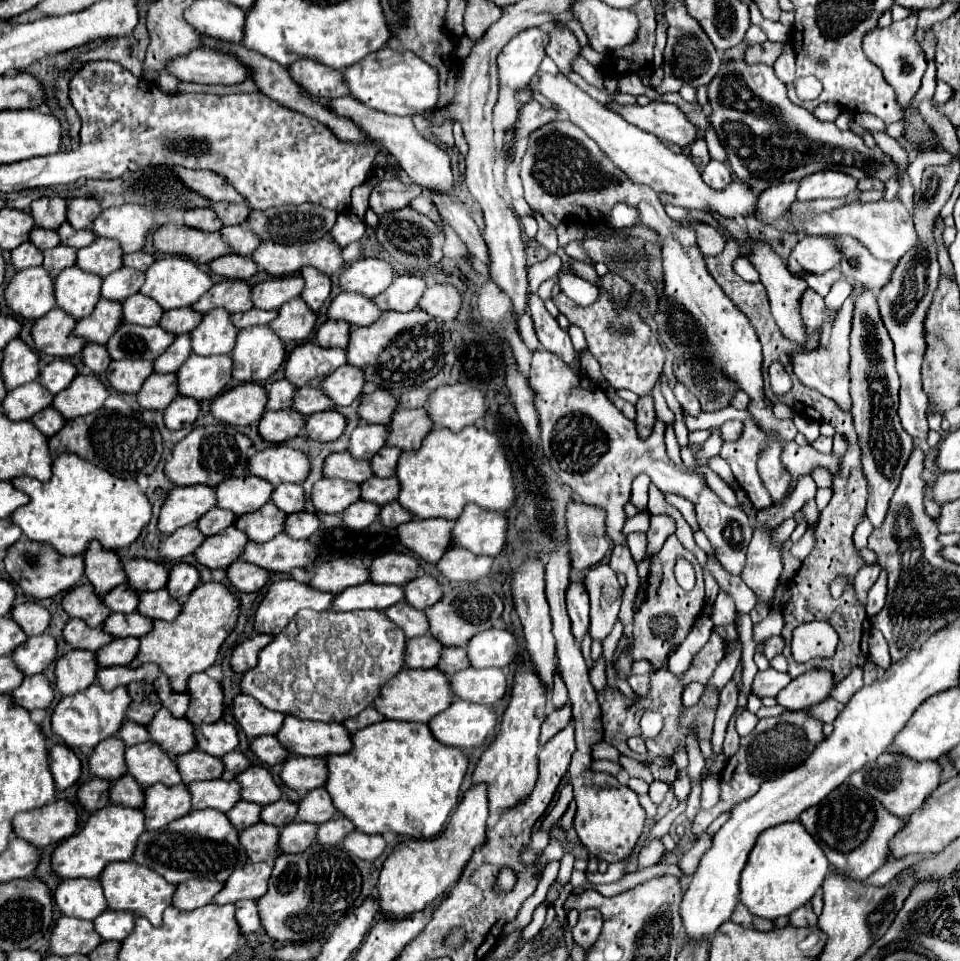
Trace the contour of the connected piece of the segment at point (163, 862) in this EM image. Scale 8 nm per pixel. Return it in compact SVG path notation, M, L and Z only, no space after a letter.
M192 810L190 814L170 822L168 826L144 832L138 840L134 862L156 870L172 884L182 884L190 878L208 878L226 882L228 876L248 862L246 850L240 846L238 830L230 826L226 814L218 810Z

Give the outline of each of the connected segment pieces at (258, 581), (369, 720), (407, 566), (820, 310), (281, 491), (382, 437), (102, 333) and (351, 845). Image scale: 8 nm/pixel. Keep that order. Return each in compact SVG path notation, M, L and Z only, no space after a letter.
M236 560L228 568L230 584L240 592L258 592L268 582L268 570L258 568L256 564L248 564L244 560Z
M370 706L370 708L362 710L358 716L350 718L350 720L344 720L344 726L354 734L354 732L358 732L358 730L362 730L362 728L370 726L370 724L382 722L382 720L384 720L384 716L382 716L382 714L378 714L374 706Z
M388 552L378 556L372 562L372 582L376 584L398 584L404 586L410 580L418 576L420 562L412 554L400 554L400 552Z
M808 288L802 296L802 318L804 318L804 324L806 324L806 330L808 330L808 344L806 344L806 352L814 350L818 346L818 340L820 340L820 332L822 332L822 322L824 322L824 310L826 310L826 304L824 304L824 298L820 294L816 294L812 288Z
M280 484L274 488L272 502L286 514L302 512L306 504L306 494L300 484Z
M362 422L352 438L350 438L350 448L348 452L354 458L372 458L382 446L386 446L386 436L388 436L388 426L382 424L366 424Z
M102 298L90 316L78 320L74 334L86 338L88 342L106 344L120 324L122 324L122 304Z
M358 830L344 840L344 850L362 860L376 860L384 852L384 848L386 840L382 836L366 836Z

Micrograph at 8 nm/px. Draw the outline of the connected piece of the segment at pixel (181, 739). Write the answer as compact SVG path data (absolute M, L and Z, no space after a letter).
M166 708L158 710L158 714L148 726L148 732L150 732L150 738L156 740L168 756L190 752L196 746L194 726L184 718L172 716L170 710Z

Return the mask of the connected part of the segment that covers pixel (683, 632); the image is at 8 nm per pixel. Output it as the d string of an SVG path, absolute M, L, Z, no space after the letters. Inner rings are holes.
M673 534L668 537L664 548L652 558L650 564L650 578L646 586L646 600L642 608L634 616L634 648L632 648L632 658L634 660L648 660L652 664L652 672L666 668L668 654L674 646L682 644L688 632L692 630L696 618L702 614L704 608L704 580L702 580L702 568L698 566L696 558L692 552L688 552L682 542ZM676 558L686 558L692 562L696 570L696 586L694 590L686 592L676 584L674 578L674 562Z

